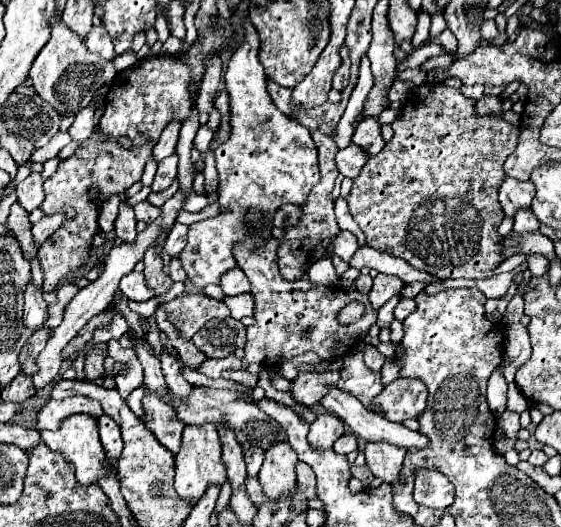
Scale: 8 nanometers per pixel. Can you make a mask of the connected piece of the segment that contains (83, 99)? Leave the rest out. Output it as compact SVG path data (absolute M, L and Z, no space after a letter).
M53 23L51 39L41 49L37 59L33 61L33 67L29 71L29 77L33 81L35 91L61 115L75 115L83 107L89 105L93 99L93 93L109 79L117 75L111 61L105 61L93 53L87 51L85 43L67 29L65 23Z

